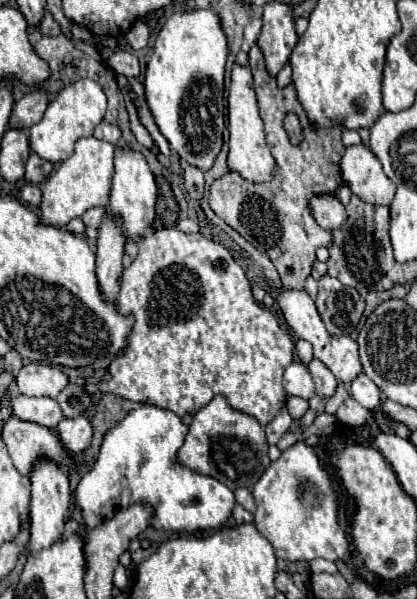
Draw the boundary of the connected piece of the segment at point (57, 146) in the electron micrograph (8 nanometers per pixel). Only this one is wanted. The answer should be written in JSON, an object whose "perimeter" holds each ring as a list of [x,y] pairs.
{"perimeter":[[[78,80],[74,84],[68,84],[60,90],[60,94],[54,98],[54,102],[48,104],[44,118],[30,128],[30,150],[38,154],[42,160],[48,160],[52,164],[58,164],[72,156],[74,144],[82,136],[92,136],[96,124],[102,122],[106,112],[106,94],[94,80]]]}

